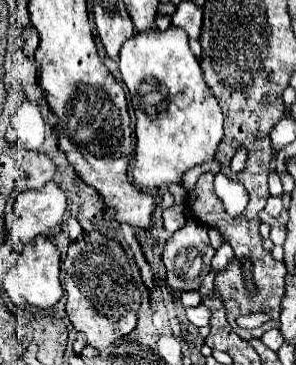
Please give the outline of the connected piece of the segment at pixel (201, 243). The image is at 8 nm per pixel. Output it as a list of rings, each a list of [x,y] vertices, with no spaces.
[[[189,220],[181,230],[177,230],[165,244],[163,252],[163,262],[167,268],[167,282],[175,290],[197,290],[201,280],[209,274],[211,270],[211,260],[213,260],[215,250],[209,244],[207,236],[207,226],[201,224],[199,220]]]

